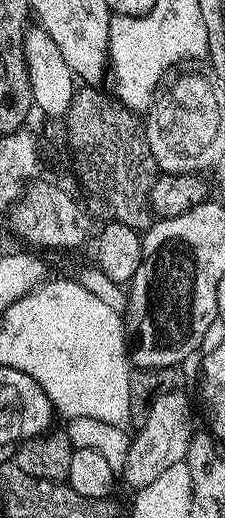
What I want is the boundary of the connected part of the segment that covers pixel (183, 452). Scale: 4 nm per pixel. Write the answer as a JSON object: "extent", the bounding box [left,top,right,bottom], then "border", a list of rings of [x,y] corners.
{"extent":[122,391,194,491],"border":[[[184,391],[162,393],[153,397],[146,412],[148,418],[145,419],[144,426],[137,433],[135,431],[129,443],[129,454],[122,474],[122,480],[132,491],[139,491],[154,483],[154,479],[158,479],[158,475],[162,475],[166,467],[174,467],[174,463],[185,460],[194,436],[192,405]]]}

